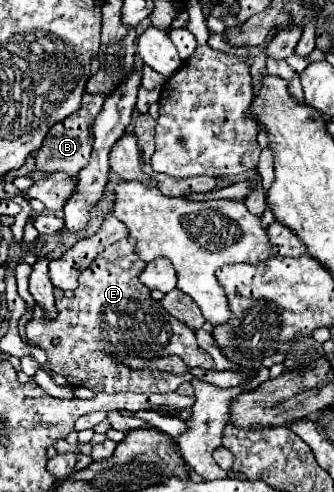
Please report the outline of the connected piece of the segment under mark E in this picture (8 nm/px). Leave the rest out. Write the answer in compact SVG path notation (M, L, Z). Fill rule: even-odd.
M124 237L112 247L104 249L94 263L80 273L78 279L78 289L74 291L74 297L60 299L56 301L58 317L54 321L46 319L32 319L26 325L26 337L28 343L34 347L40 347L48 355L50 369L64 375L72 387L84 385L92 391L104 391L104 393L118 393L118 391L132 391L132 393L170 393L176 391L180 383L192 381L192 375L168 375L168 373L158 373L158 371L132 371L130 367L118 363L114 355L132 355L132 357L164 357L164 355L178 355L184 359L188 367L202 367L202 369L212 369L212 357L202 351L196 343L196 335L192 329L188 329L184 323L174 319L160 301L152 299L150 289L144 287L138 279L140 271L144 271L146 261L136 255L136 243L132 237ZM52 337L58 337L60 343L52 345Z

